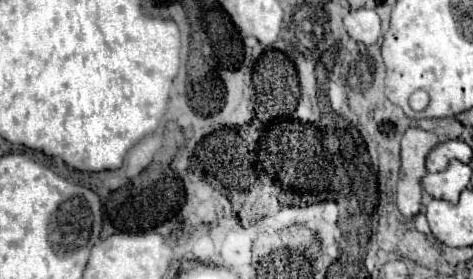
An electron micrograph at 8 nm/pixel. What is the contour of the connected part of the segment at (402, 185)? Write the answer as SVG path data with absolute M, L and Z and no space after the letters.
M409 128L401 140L401 172L397 182L397 208L405 218L413 218L421 212L419 186L425 170L427 154L437 146L437 136L421 128Z

